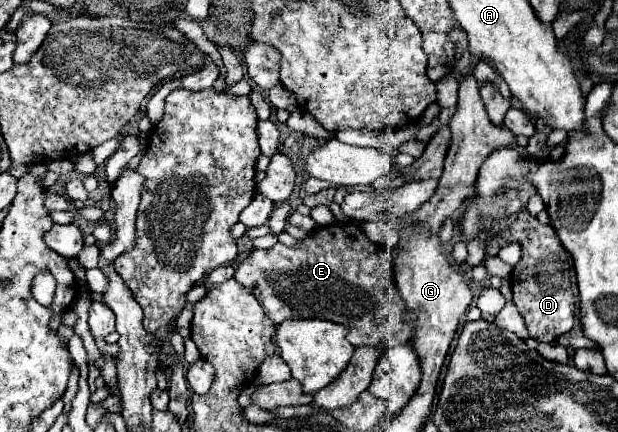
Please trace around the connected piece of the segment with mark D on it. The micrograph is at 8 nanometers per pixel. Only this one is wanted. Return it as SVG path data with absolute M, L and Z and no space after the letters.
M527 210L519 212L515 222L493 236L493 242L489 246L491 254L495 254L503 244L507 242L519 242L523 248L521 260L525 262L521 278L521 260L511 272L511 290L513 290L513 302L519 308L525 326L529 330L529 336L539 342L553 342L555 338L569 334L569 330L575 324L575 300L571 292L571 258L567 250L561 246L553 226L543 226L535 216L531 216Z

